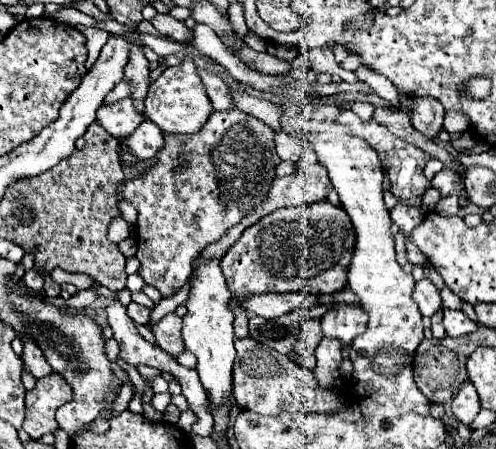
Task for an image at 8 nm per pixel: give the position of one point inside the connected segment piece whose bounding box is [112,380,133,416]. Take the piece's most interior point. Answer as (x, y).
(121, 403)

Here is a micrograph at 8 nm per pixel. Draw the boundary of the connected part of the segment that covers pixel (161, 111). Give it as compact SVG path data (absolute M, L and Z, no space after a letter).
M187 57L180 66L166 68L150 84L148 98L144 104L146 104L144 116L148 120L156 122L164 132L172 132L172 134L196 134L196 132L200 132L200 128L204 126L208 116L212 114L210 100L206 98L206 90L196 74L194 62Z

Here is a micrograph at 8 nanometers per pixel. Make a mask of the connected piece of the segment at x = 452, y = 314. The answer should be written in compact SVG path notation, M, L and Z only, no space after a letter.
M444 310L442 324L444 324L448 336L464 336L464 334L470 334L470 332L474 332L478 328L478 324L472 322L460 310Z

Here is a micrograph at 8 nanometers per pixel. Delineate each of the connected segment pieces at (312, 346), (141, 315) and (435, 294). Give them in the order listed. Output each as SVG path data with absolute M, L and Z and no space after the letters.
M308 318L302 326L300 326L300 340L296 344L294 356L302 358L302 354L312 354L318 346L322 338L322 330L320 330L320 320L318 318Z
M132 302L132 304L126 308L126 312L128 312L128 316L132 318L134 324L148 326L148 322L150 322L150 308L144 308L144 306Z
M424 278L416 284L414 288L414 302L418 304L418 310L422 316L432 316L434 312L442 310L442 300L440 300L440 292L436 290L436 286Z

